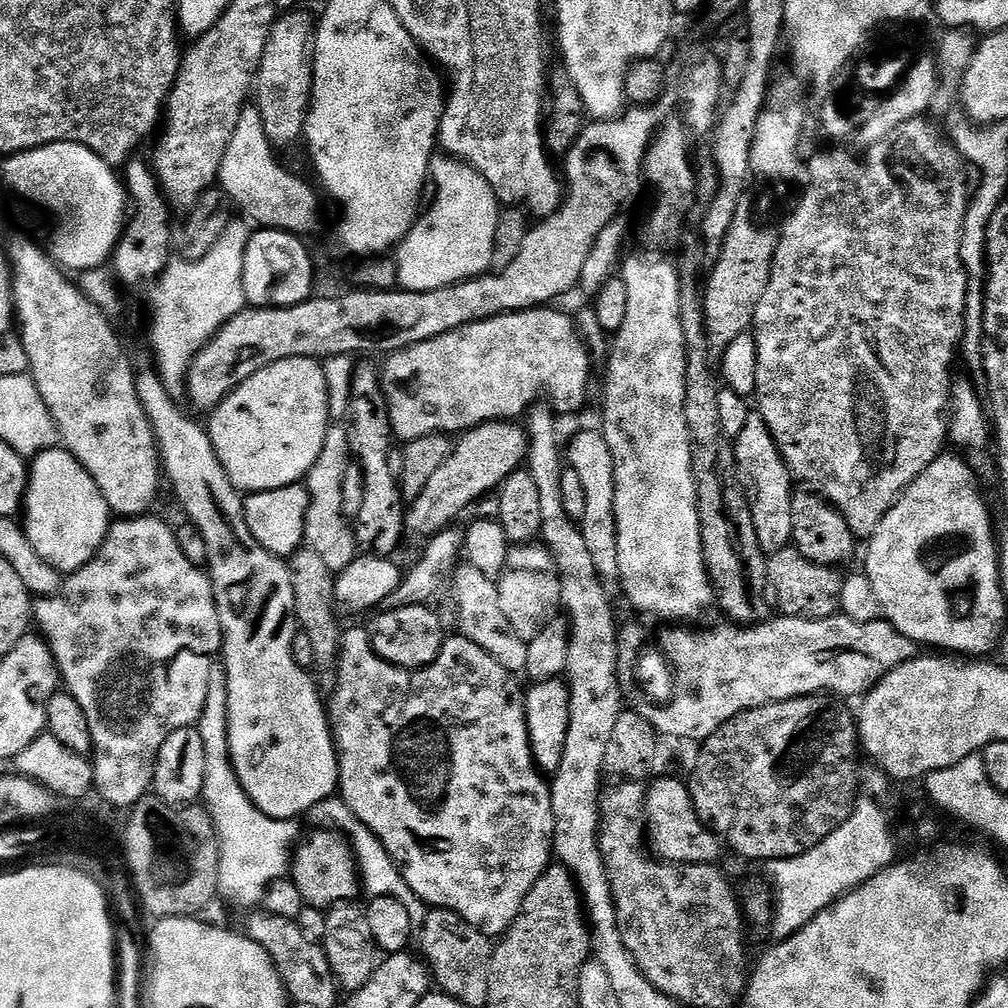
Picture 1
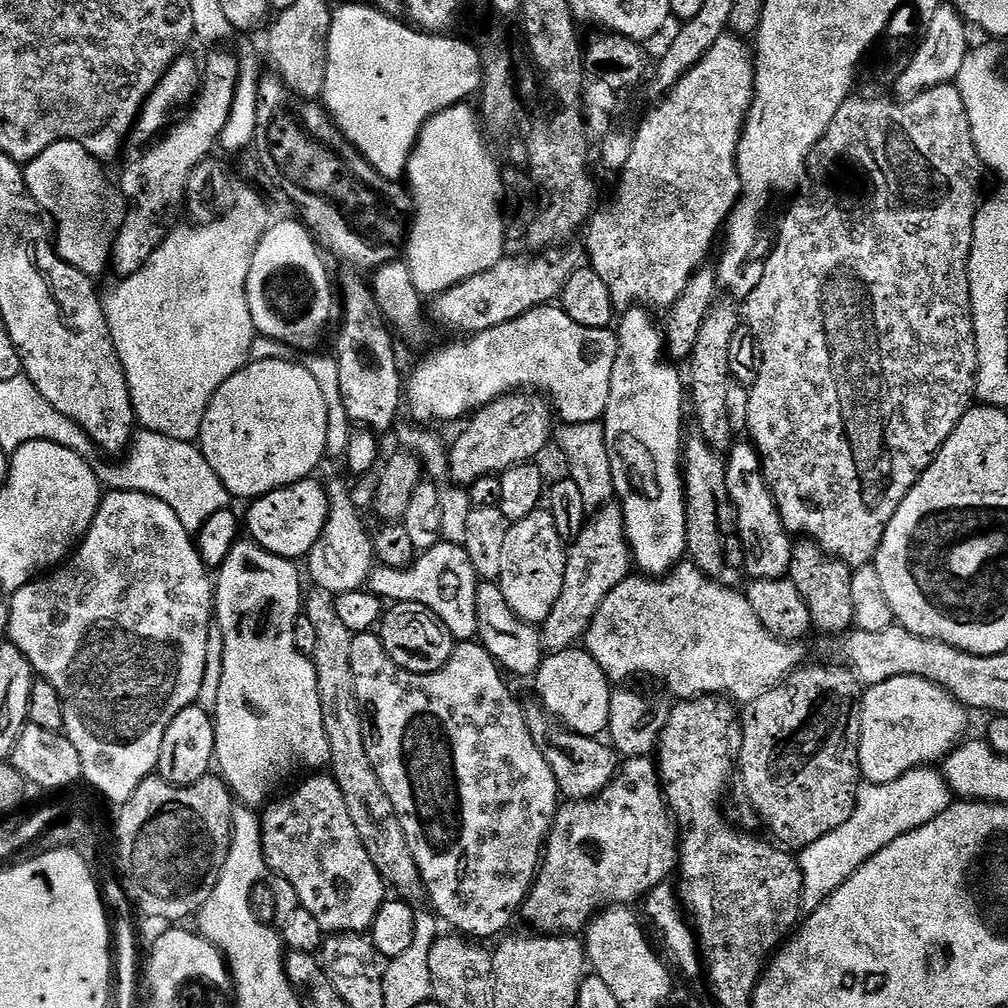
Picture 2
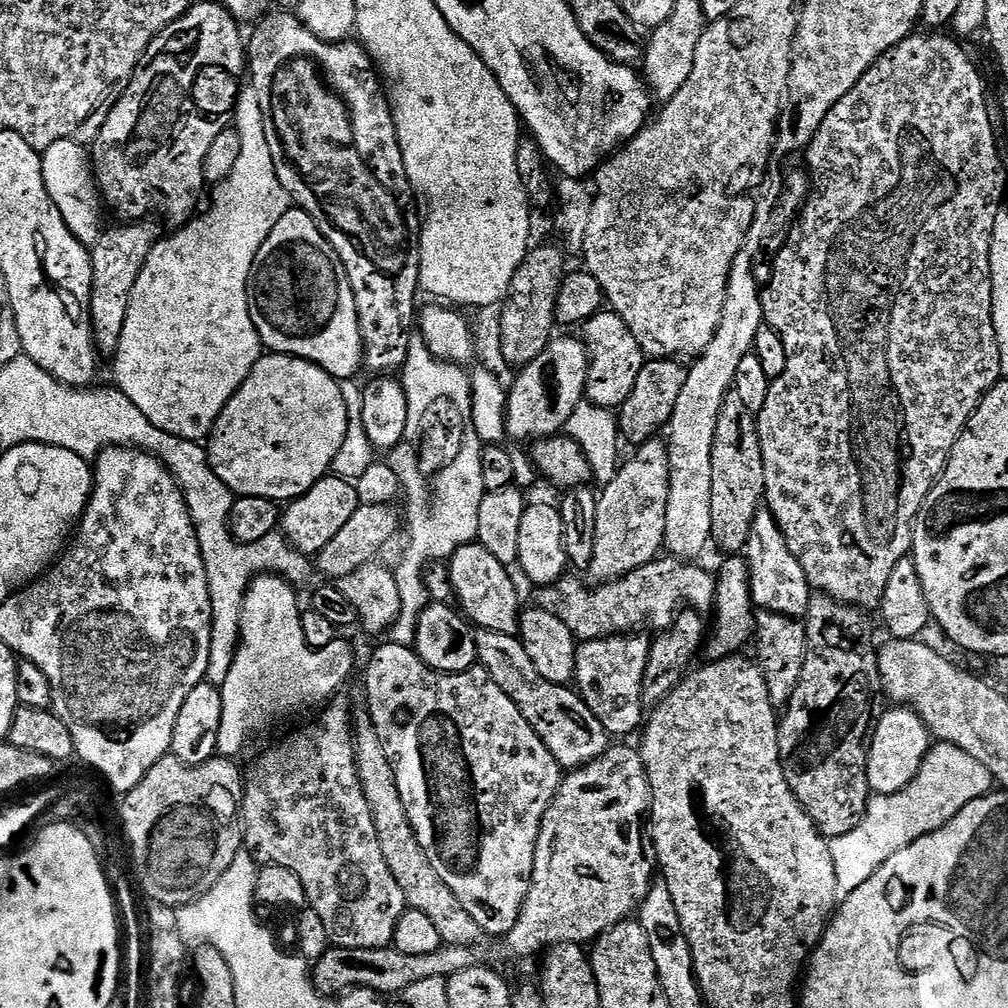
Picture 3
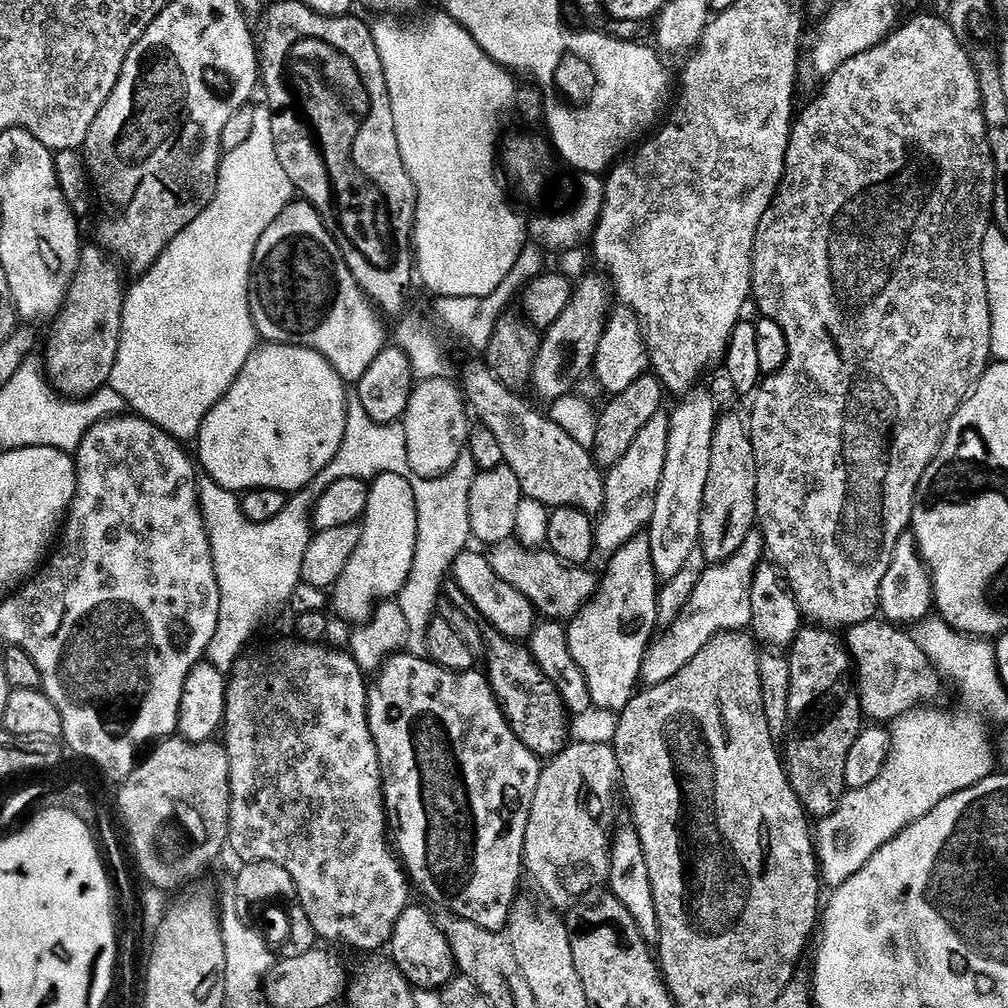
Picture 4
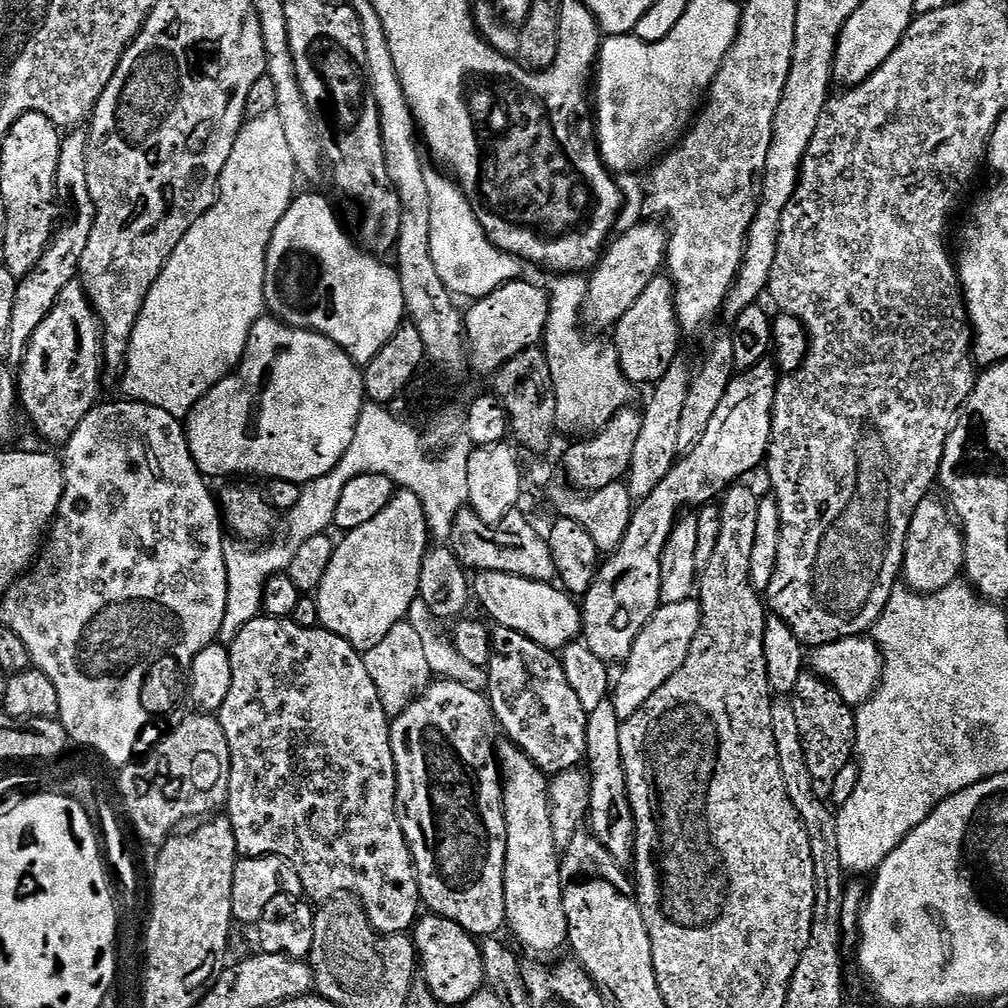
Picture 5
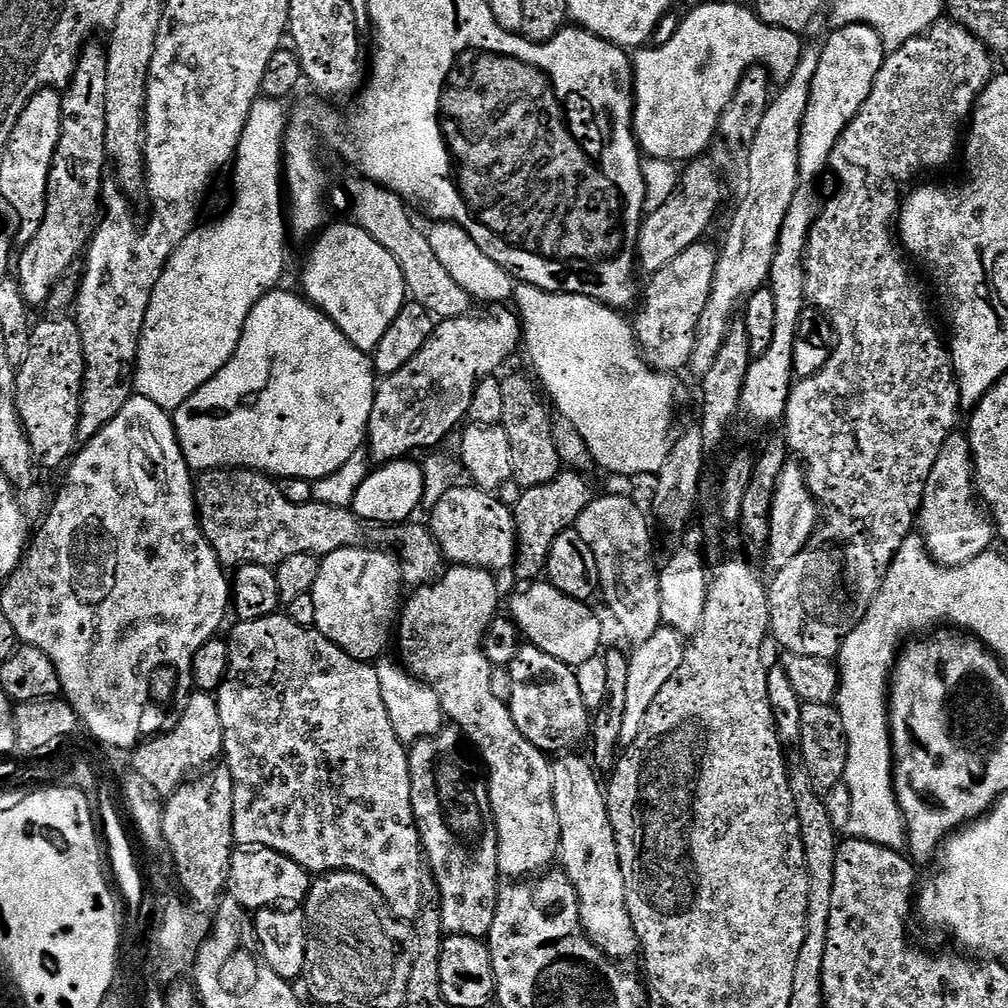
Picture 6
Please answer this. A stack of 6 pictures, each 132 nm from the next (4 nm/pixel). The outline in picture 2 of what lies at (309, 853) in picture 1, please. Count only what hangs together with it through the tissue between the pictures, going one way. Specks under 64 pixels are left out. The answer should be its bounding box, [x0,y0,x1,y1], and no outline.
[260,774,386,934]

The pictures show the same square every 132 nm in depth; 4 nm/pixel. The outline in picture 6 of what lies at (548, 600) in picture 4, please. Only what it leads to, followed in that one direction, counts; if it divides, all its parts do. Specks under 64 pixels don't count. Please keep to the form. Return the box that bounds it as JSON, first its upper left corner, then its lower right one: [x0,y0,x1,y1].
[428,484,516,572]

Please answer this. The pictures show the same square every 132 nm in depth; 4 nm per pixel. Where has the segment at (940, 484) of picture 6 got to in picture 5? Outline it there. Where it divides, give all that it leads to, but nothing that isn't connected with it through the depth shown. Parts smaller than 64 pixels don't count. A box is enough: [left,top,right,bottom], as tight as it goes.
[902,498,964,596]

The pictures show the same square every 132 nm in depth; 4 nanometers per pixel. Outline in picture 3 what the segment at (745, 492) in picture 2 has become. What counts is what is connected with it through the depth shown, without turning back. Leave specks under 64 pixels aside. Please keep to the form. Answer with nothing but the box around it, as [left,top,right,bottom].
[742,508,802,615]

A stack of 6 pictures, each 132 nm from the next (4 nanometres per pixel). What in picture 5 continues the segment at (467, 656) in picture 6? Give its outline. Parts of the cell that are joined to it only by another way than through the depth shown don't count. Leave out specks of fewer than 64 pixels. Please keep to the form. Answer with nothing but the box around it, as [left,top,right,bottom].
[498,742,568,962]

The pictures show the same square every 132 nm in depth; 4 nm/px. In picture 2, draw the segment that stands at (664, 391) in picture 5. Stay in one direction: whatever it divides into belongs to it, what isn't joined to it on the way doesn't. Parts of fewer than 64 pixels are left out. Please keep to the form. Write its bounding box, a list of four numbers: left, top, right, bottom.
[542,502,633,653]

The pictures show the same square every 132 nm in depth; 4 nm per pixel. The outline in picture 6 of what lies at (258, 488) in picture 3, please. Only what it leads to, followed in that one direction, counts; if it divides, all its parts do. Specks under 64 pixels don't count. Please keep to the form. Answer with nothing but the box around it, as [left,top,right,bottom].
[174,291,378,482]

